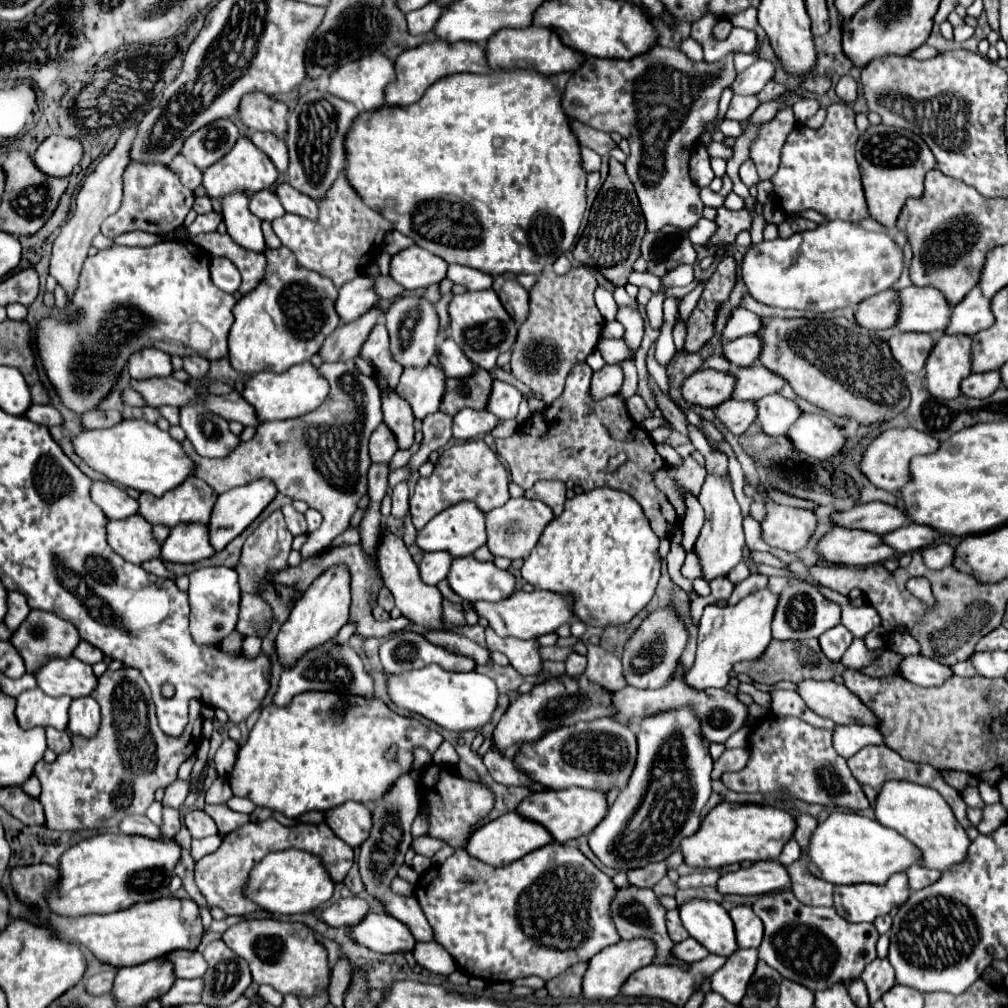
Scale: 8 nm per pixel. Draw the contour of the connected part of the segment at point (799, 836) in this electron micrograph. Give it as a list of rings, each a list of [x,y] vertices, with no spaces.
[[[803,814],[797,818],[797,830],[795,830],[795,840],[801,848],[807,848],[807,840],[811,838],[811,832],[815,832],[817,828],[817,820],[809,814]]]

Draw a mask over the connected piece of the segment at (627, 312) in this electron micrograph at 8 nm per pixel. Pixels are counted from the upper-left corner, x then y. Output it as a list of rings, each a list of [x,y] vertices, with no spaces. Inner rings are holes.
[[[619,308],[617,320],[625,328],[625,336],[623,336],[625,344],[635,354],[639,344],[641,344],[641,338],[643,338],[643,318],[641,318],[641,314],[637,310],[631,310],[631,308]]]

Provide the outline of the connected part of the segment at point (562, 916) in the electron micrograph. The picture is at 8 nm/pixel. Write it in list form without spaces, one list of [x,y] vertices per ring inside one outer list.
[[[557,842],[537,848],[501,868],[481,864],[465,850],[455,850],[441,866],[431,866],[421,874],[415,886],[415,896],[435,930],[435,940],[455,958],[465,974],[487,982],[511,982],[527,976],[539,976],[547,982],[571,964],[587,962],[603,948],[617,944],[619,932],[615,932],[615,922],[611,920],[615,892],[617,886],[613,880],[581,850]]]

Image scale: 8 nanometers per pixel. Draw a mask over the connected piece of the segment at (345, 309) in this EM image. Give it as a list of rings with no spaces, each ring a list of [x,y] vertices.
[[[357,276],[355,280],[339,288],[335,310],[341,322],[353,322],[363,316],[371,306],[377,304],[377,294],[373,292],[373,282],[367,276]]]

